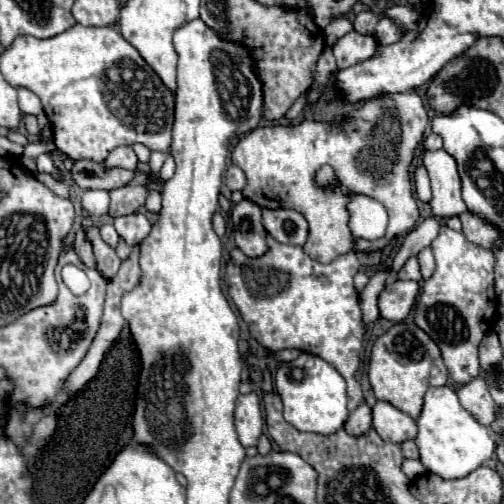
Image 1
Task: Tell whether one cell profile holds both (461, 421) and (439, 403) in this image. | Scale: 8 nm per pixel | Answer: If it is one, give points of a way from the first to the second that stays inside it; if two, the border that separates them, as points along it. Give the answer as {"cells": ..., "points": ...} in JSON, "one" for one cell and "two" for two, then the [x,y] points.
{"cells":"one","points":[[449,414]]}

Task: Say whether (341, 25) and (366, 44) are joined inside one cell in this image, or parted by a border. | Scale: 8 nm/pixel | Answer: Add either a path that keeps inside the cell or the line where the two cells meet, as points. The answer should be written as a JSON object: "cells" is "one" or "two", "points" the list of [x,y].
{"cells":"two","points":[[332,48],[338,42],[338,39],[341,39],[342,37],[344,37],[344,35],[346,35],[346,33],[349,33],[353,30]]}

